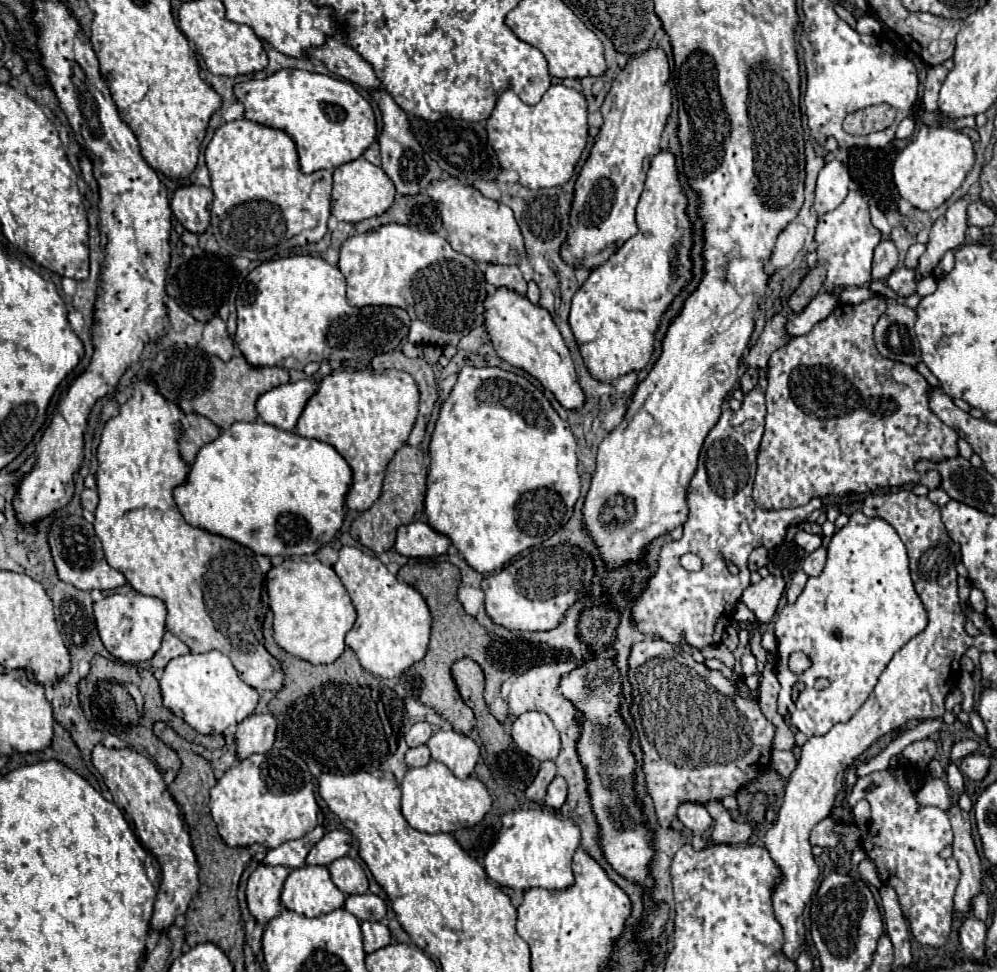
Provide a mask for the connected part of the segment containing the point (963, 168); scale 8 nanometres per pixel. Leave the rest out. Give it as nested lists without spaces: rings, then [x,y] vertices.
[[[942,125],[942,127],[922,127],[914,141],[908,143],[904,151],[898,153],[892,175],[900,197],[904,197],[912,207],[920,211],[934,211],[940,207],[964,181],[974,165],[974,149],[970,137]]]

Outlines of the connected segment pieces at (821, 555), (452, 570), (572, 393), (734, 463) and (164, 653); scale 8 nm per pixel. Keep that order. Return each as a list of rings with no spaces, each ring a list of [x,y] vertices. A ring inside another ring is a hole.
[[[818,547],[814,553],[810,553],[802,562],[802,569],[806,575],[818,575],[824,569],[826,563],[826,549]]]
[[[422,561],[414,567],[404,565],[398,571],[398,577],[404,579],[408,585],[412,585],[428,603],[430,613],[432,613],[432,633],[430,633],[430,647],[426,651],[426,659],[422,663],[414,663],[416,673],[422,677],[422,691],[420,691],[420,701],[428,707],[432,707],[438,715],[444,715],[446,721],[454,727],[456,733],[468,735],[474,727],[474,713],[466,703],[462,701],[454,679],[450,675],[450,667],[454,661],[462,657],[474,659],[486,677],[486,689],[500,691],[502,681],[506,679],[506,673],[500,669],[494,669],[486,661],[486,647],[490,643],[490,633],[472,617],[464,611],[460,601],[456,599],[456,591],[460,585],[460,571],[452,563],[434,563],[434,561]]]
[[[496,287],[484,299],[484,327],[500,359],[536,377],[548,391],[554,393],[562,407],[580,409],[584,405],[586,397],[578,385],[570,351],[556,323],[552,321],[550,313],[544,307],[530,303],[526,295],[518,295],[508,287]]]
[[[762,379],[750,393],[746,393],[738,411],[724,409],[722,417],[704,439],[698,471],[688,485],[690,517],[684,523],[684,535],[680,541],[670,541],[662,547],[658,571],[634,605],[634,623],[638,631],[646,635],[656,633],[672,645],[686,639],[686,643],[696,649],[720,643],[724,631],[720,623],[728,623],[742,591],[750,585],[746,561],[752,549],[774,549],[784,541],[788,527],[806,521],[812,511],[820,510],[823,505],[821,498],[814,498],[802,507],[766,511],[752,501],[756,455],[764,435],[766,417],[764,385],[766,381]],[[684,553],[700,555],[704,567],[698,573],[686,571],[680,565]],[[728,559],[740,569],[738,575],[732,575],[726,569]]]
[[[166,631],[164,633],[164,639],[162,639],[162,647],[156,651],[156,655],[152,657],[150,663],[152,663],[154,669],[164,669],[170,659],[180,657],[180,655],[186,655],[186,653],[190,653],[188,645],[184,645],[176,635],[172,635],[172,633]]]

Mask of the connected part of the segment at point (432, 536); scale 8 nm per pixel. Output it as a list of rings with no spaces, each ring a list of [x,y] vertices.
[[[414,521],[410,525],[400,525],[396,533],[394,549],[406,557],[436,557],[444,555],[450,539],[434,531],[424,521]]]

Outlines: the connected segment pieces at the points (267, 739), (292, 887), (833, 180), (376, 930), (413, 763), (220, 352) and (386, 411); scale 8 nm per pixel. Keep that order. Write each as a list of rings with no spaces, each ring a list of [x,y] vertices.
[[[270,713],[250,715],[238,723],[236,759],[242,761],[254,753],[266,753],[274,745],[276,719]]]
[[[304,865],[290,871],[282,889],[282,907],[304,917],[318,917],[344,905],[346,895],[332,883],[326,867]]]
[[[838,159],[826,163],[818,173],[816,201],[814,201],[816,213],[824,215],[836,209],[848,195],[848,183],[850,183],[850,175],[844,163],[840,163]]]
[[[362,921],[362,935],[364,935],[364,951],[372,953],[390,945],[390,931],[380,921]]]
[[[422,745],[422,747],[408,749],[406,763],[408,763],[408,767],[422,767],[422,765],[430,763],[430,751],[428,751],[428,747]]]
[[[214,315],[206,325],[204,325],[204,335],[198,343],[206,353],[220,357],[222,361],[228,361],[234,353],[234,341],[226,331],[226,323]]]
[[[386,369],[382,373],[340,371],[326,375],[316,393],[308,399],[296,423],[296,433],[330,443],[346,459],[352,469],[352,485],[346,493],[348,509],[366,511],[380,497],[384,469],[412,431],[418,401],[420,393],[414,379],[396,369]]]

